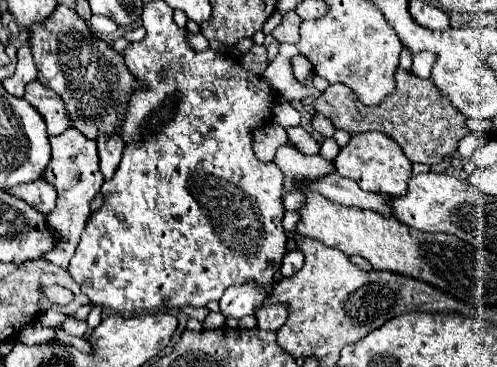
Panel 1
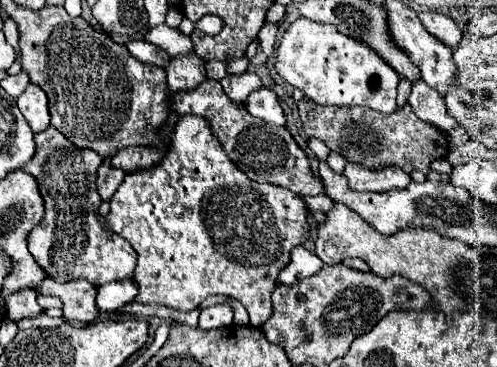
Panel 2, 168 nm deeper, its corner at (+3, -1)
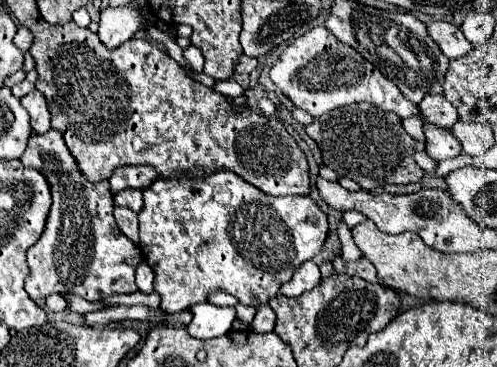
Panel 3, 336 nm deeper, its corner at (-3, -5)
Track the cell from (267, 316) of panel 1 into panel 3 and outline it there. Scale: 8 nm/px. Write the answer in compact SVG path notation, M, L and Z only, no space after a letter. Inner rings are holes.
M219 171L205 179L157 179L143 189L143 211L139 213L139 249L155 271L155 293L161 297L165 313L179 313L205 301L207 293L221 289L245 305L259 307L277 295L279 287L291 279L301 263L313 259L329 231L325 213L307 195L271 197L255 189L231 171Z

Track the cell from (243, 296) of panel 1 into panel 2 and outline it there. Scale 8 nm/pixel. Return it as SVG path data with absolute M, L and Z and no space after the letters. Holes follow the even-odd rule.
M219 303L207 309L201 309L199 327L201 329L219 329L233 325L233 307L229 303Z

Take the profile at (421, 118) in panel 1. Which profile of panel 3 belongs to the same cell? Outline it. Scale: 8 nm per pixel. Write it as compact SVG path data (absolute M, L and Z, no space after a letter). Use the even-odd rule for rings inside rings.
M359 103L335 109L323 117L313 119L305 133L319 145L323 163L341 177L353 179L365 191L389 183L417 183L423 179L423 169L413 161L415 141L401 127L395 113L387 113L375 105Z

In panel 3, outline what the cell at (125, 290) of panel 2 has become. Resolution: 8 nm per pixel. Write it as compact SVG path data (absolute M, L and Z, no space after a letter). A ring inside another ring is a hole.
M141 259L141 265L137 267L137 285L139 285L139 291L153 291L153 279L155 279L153 269L145 263L145 259Z

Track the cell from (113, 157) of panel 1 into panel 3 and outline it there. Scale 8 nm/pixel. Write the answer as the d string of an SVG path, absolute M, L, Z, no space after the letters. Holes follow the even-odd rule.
M125 189L123 193L117 193L113 199L115 199L115 205L127 207L135 213L139 213L139 209L143 207L143 193L137 189Z

